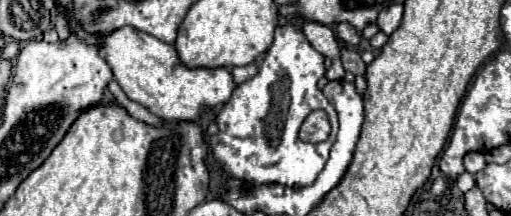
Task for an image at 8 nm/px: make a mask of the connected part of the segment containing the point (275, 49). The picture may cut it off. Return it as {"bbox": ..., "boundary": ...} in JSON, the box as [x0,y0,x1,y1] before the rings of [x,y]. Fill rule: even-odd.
{"bbox":[204,24,338,188],"boundary":[[[292,24],[278,26],[272,46],[262,56],[258,74],[236,86],[232,98],[216,116],[218,134],[204,138],[216,166],[226,174],[226,178],[236,178],[248,188],[262,184],[314,184],[338,132],[336,110],[318,88],[318,80],[324,74],[324,56],[310,46],[306,36]],[[318,108],[326,110],[330,116],[332,132],[328,140],[324,140],[324,146],[302,144],[298,140],[300,124]]]}

